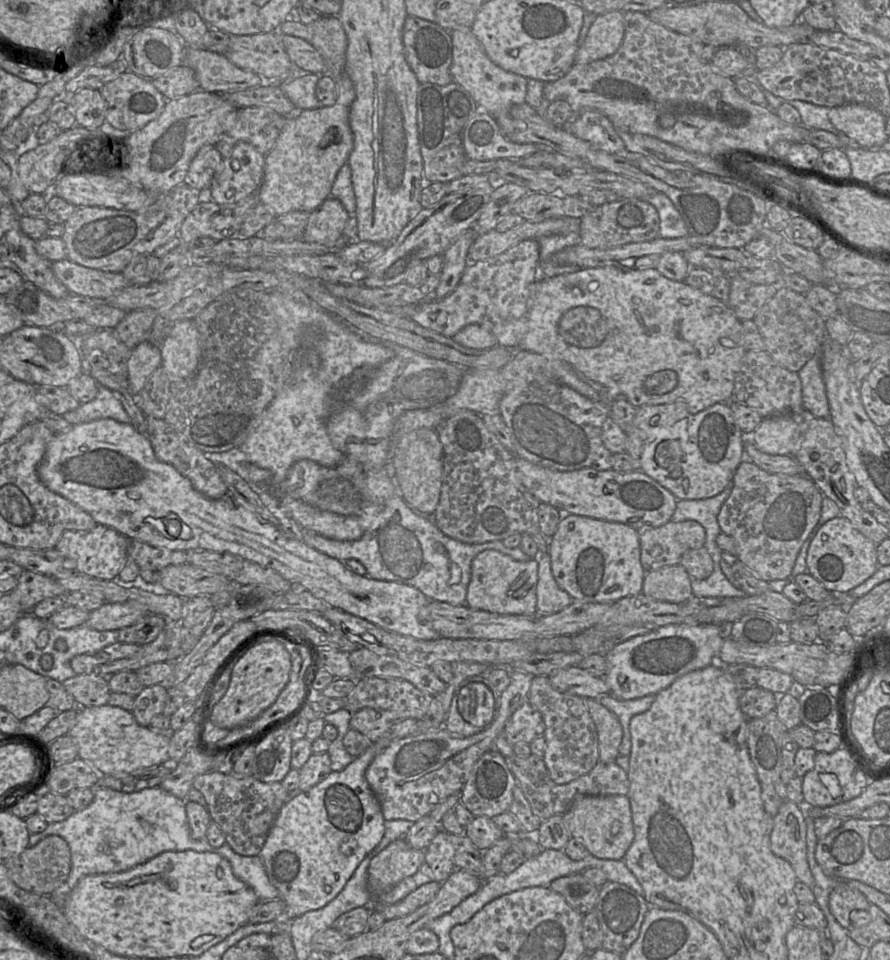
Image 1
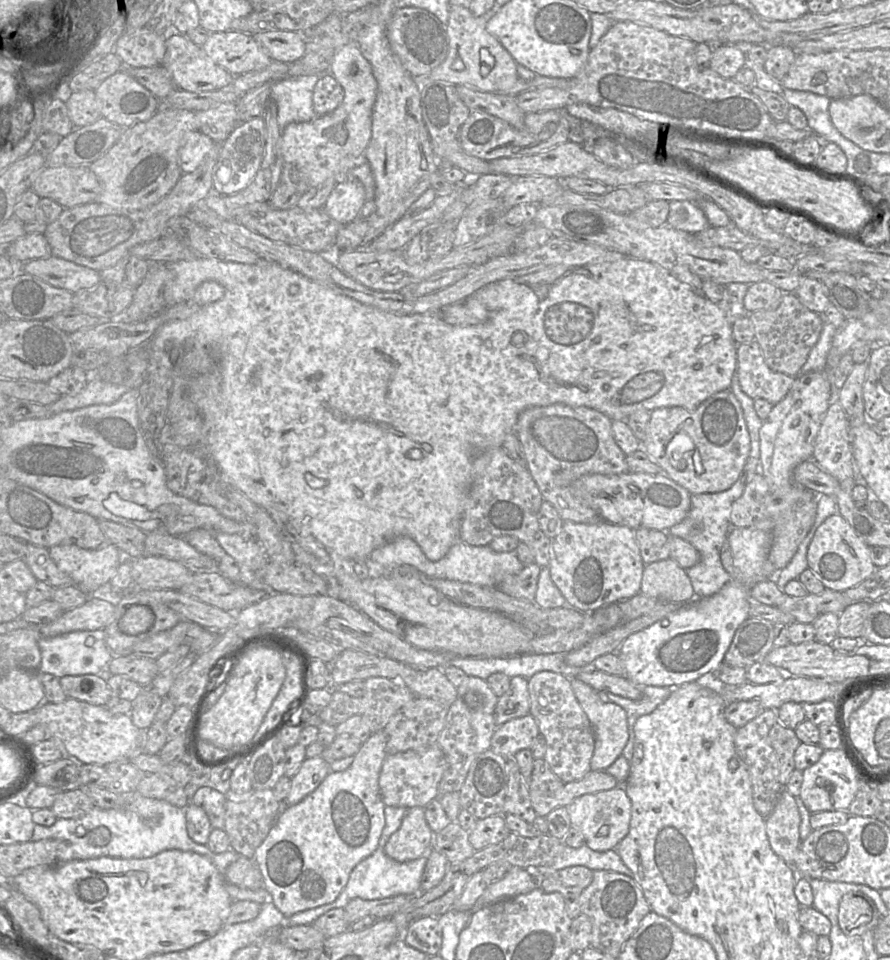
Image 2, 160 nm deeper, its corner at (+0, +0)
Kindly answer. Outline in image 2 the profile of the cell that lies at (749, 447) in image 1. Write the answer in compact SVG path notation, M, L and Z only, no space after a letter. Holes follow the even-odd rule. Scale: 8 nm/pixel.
M805 460L797 465L793 477L797 484L817 493L833 496L839 489L836 478L823 470L814 460Z

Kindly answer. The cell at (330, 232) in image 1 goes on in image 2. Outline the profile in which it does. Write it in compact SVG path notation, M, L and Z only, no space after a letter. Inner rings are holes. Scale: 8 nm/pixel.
M339 179L323 206L324 212L341 225L359 217L365 203L365 189L356 179Z

